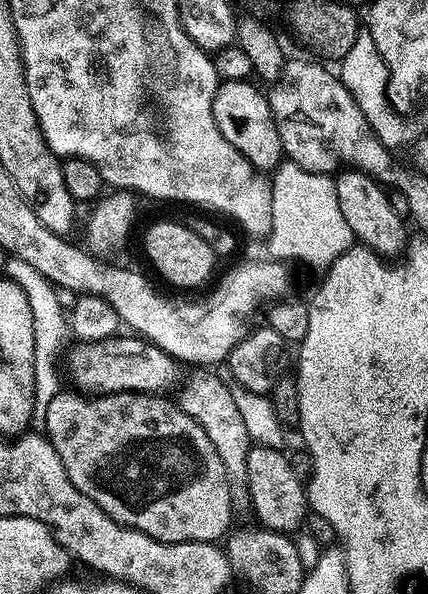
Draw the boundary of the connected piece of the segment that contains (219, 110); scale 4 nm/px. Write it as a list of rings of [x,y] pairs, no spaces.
[[[250,79],[246,80],[224,80],[215,91],[213,98],[213,122],[217,122],[217,130],[225,134],[226,140],[238,150],[253,167],[260,172],[267,174],[279,167],[284,159],[283,147],[281,146],[281,134],[277,134],[277,122],[271,113],[271,107],[267,101],[266,95],[251,85]]]

